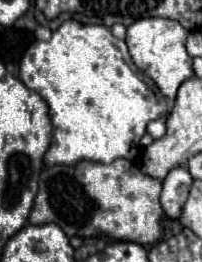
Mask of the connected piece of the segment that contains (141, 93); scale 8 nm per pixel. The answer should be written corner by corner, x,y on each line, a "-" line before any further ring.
65,21
51,37
51,41
35,41
21,59
21,81
37,91
49,103
49,117
53,123
51,147
45,153
45,165
75,165
79,161
111,163
119,157
135,161
141,153
141,137
147,131
149,121
167,117
169,101
157,99
155,91
147,87
141,75
135,75
127,63
127,47
121,39
113,37
105,25
81,25
77,21

